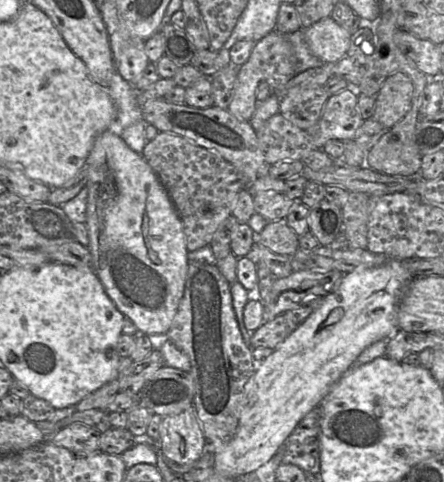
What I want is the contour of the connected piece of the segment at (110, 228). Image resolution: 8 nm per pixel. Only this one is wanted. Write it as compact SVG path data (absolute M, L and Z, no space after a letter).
M106 130L95 139L86 159L88 167L87 227L92 268L116 308L138 328L139 334L164 335L172 325L184 296L188 250L181 218L165 186L142 154L133 151L117 133Z

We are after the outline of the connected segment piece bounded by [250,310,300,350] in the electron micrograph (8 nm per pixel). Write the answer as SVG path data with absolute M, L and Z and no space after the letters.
M286 311L275 319L262 324L253 332L250 344L252 348L267 347L274 350L281 344L300 324L294 321L293 314Z

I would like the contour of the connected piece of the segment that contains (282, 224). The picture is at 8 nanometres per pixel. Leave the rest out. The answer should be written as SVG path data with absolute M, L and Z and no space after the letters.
M286 218L269 222L257 238L257 242L277 254L291 256L299 247L299 236L288 225Z

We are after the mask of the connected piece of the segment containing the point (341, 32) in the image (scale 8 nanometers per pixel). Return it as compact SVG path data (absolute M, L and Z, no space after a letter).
M330 16L303 28L303 35L310 51L325 63L347 56L352 36Z

